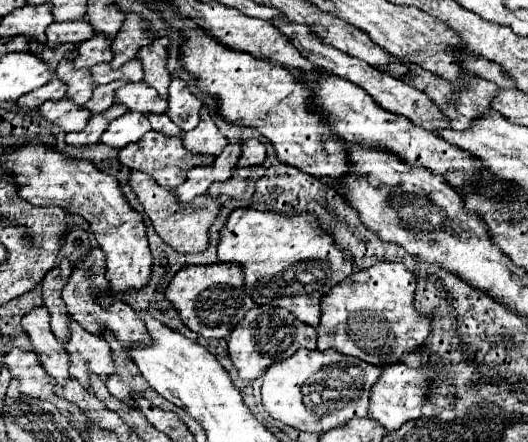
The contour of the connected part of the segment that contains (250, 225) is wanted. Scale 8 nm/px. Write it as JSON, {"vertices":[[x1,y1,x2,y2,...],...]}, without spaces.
{"vertices":[[251,207,235,209,221,231,217,255,219,255,219,261,223,263,231,261,243,267,245,291,253,297,255,303,283,307,291,311,293,315,297,315,297,319,313,327,319,325,321,297,327,295,337,283,341,283,353,273,353,255,349,251,345,253,343,249,339,249,335,245,333,235,329,235,329,231,321,231,321,225,315,215,305,215,305,213,283,215,273,211,255,211]]}

